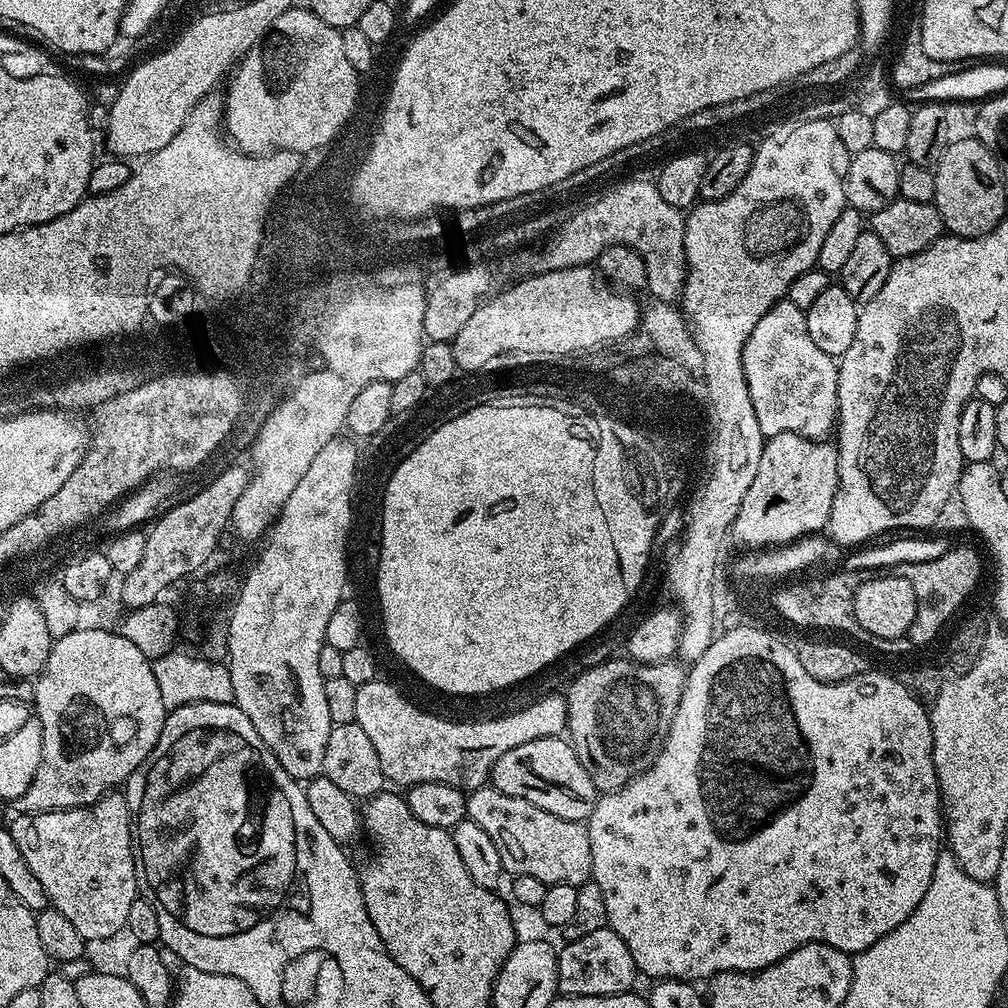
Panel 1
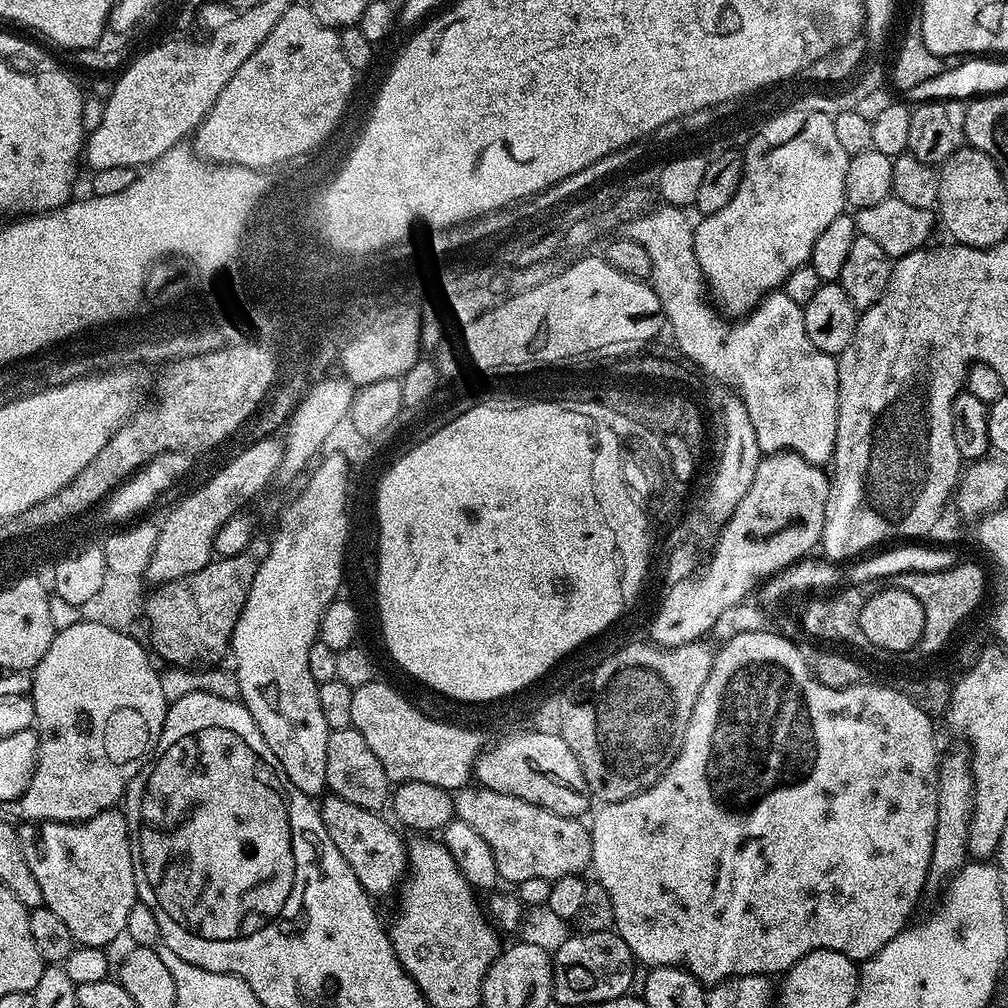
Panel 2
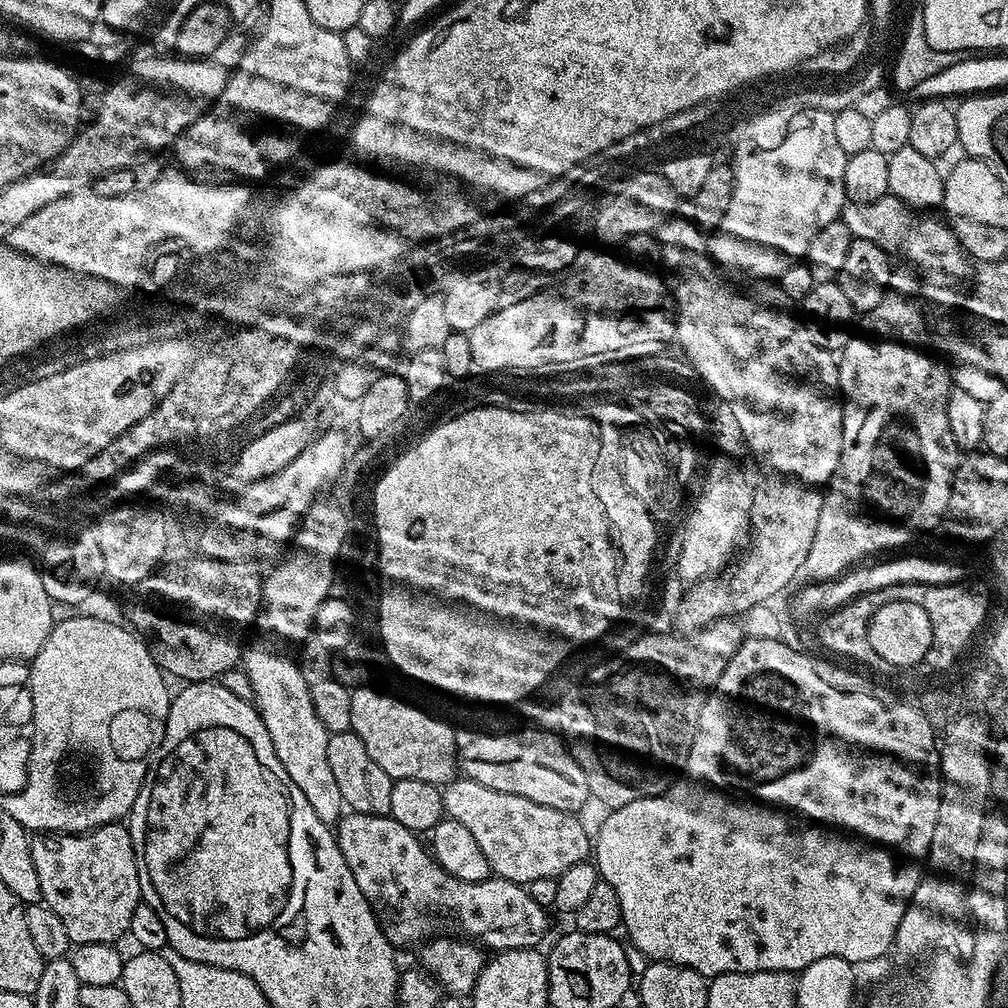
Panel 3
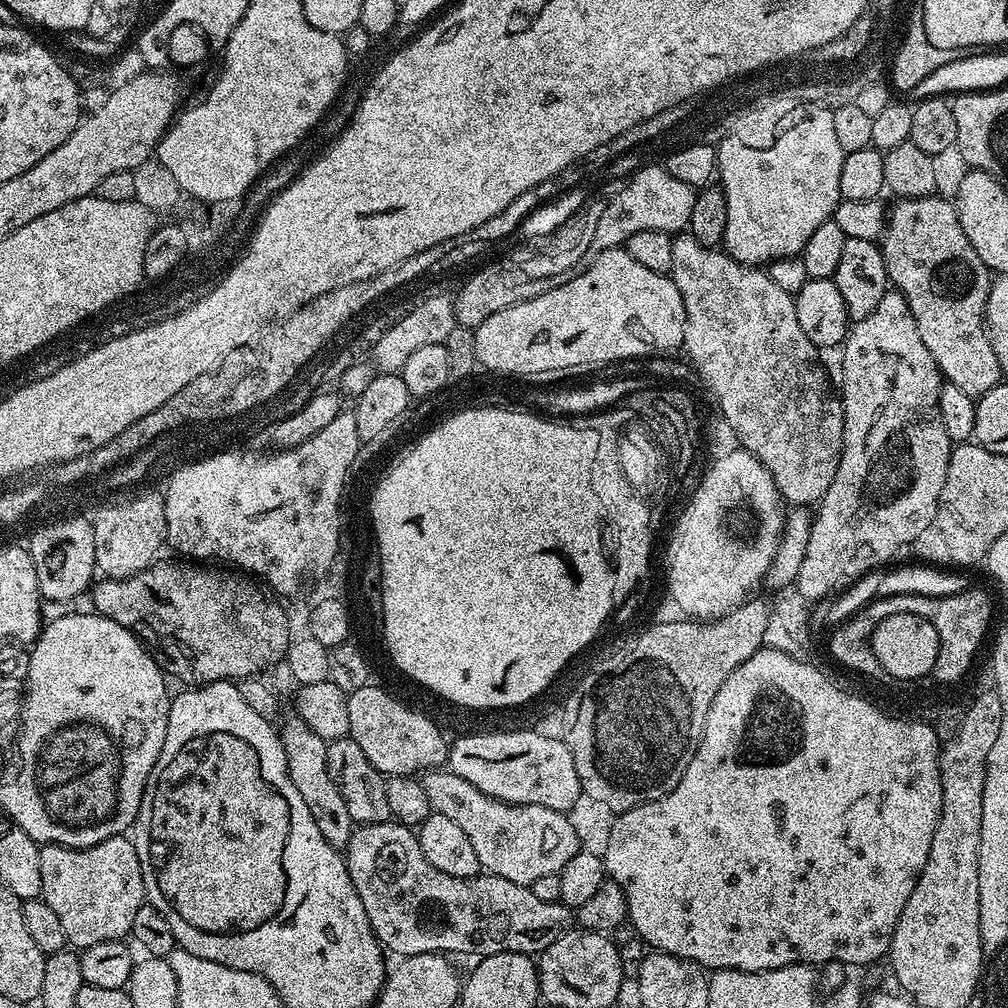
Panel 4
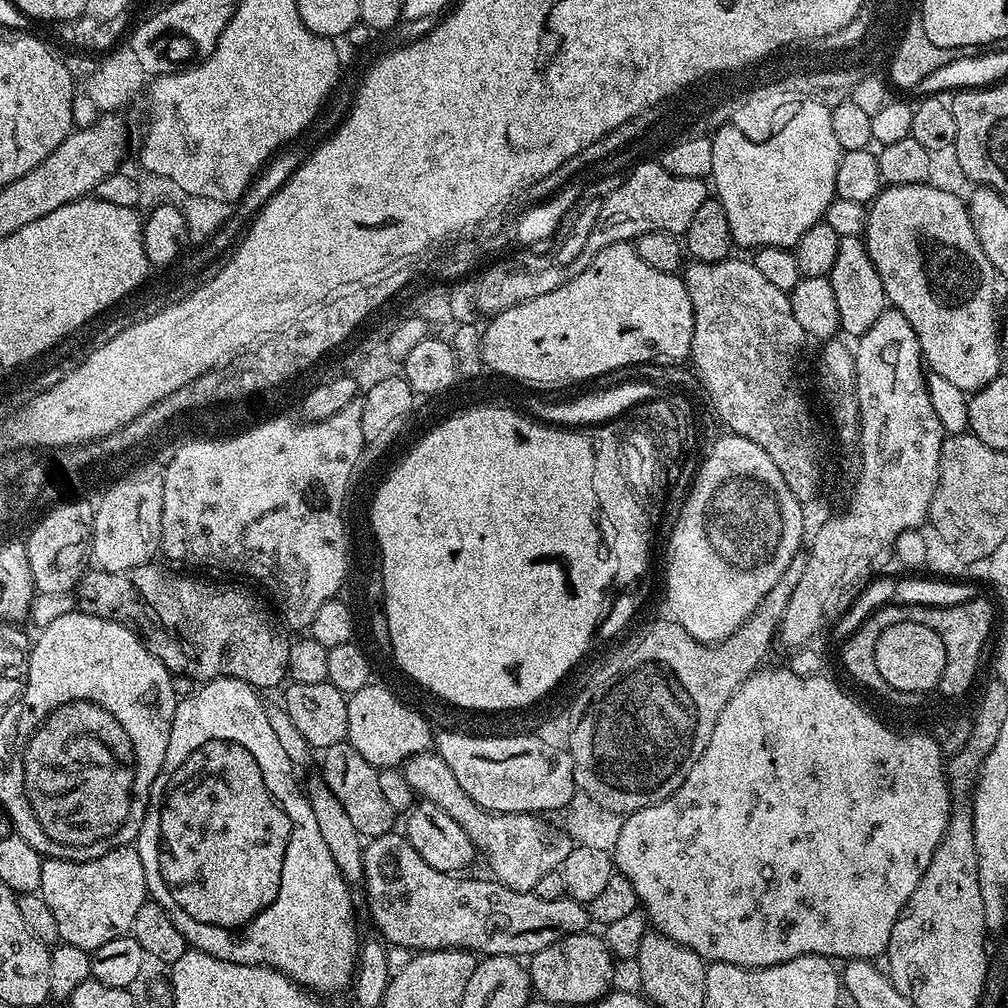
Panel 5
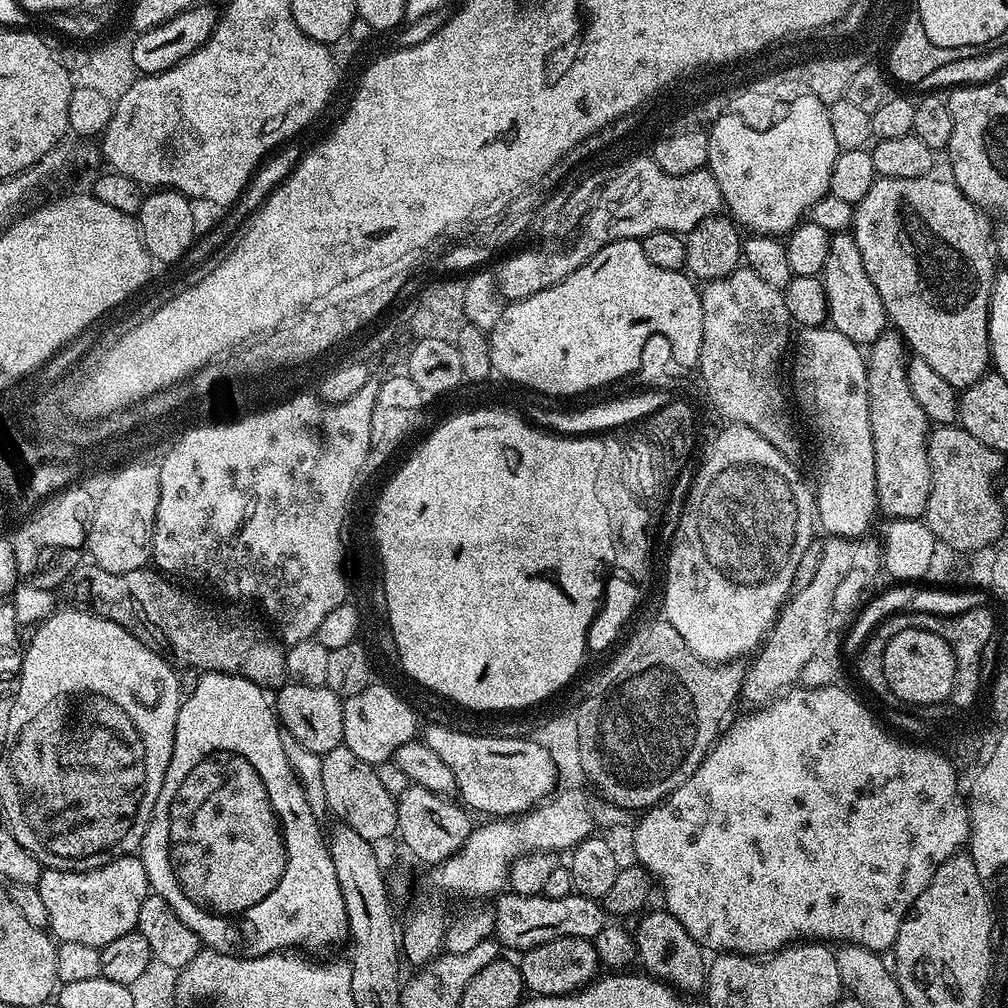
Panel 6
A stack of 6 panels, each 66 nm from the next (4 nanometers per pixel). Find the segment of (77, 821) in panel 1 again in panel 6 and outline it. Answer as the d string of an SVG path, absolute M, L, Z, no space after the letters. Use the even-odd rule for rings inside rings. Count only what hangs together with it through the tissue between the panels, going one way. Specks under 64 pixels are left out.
M136 854L119 856L109 864L85 872L44 868L38 887L46 906L51 935L60 942L83 942L99 949L135 929L138 909L150 895L146 866Z

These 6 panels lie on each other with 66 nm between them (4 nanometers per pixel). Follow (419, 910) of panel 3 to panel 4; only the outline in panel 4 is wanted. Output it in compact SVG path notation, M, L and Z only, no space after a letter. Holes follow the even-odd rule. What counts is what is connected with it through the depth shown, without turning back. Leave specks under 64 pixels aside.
M407 824L359 825L348 843L346 863L354 890L358 890L362 906L366 906L366 918L370 918L377 940L396 958L452 952L461 952L471 958L503 952L539 954L574 924L573 909L561 903L541 902L532 893L531 887L491 874L454 878L450 874L442 874L442 870L434 870L434 866L426 862L426 854L422 854L419 835Z

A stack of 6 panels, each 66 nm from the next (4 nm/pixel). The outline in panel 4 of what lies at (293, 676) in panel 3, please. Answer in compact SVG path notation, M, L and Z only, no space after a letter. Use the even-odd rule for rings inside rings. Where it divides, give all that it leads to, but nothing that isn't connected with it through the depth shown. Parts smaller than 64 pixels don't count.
M303 718L295 719L286 721L284 728L279 729L290 782L294 782L298 794L302 794L302 802L306 802L318 830L322 830L322 838L326 838L326 842L330 842L332 848L347 849L354 831L354 821L350 818L350 810L346 810L346 798L342 798L338 786L334 786L334 778L330 778L326 762L329 741L318 738L318 734L314 734L314 730Z

